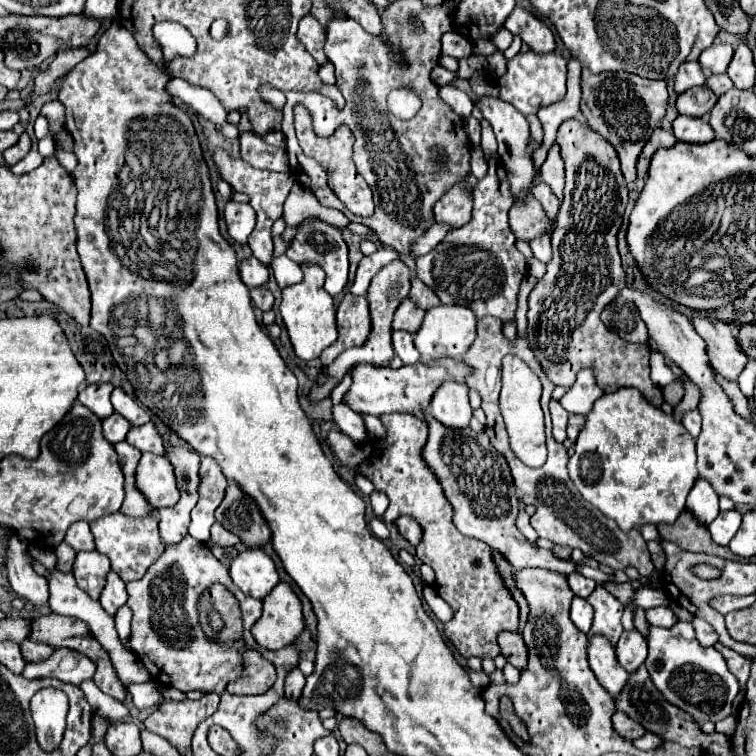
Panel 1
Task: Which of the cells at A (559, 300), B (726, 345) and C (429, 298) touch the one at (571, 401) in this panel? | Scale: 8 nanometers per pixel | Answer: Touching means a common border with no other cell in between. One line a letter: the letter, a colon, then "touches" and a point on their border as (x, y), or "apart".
A: touches (594, 378)
B: apart
C: apart

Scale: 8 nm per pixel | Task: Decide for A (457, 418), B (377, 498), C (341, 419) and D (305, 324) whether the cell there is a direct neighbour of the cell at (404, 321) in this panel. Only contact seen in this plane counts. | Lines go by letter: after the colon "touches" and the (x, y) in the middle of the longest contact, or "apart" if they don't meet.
A: apart
B: apart
C: apart
D: apart

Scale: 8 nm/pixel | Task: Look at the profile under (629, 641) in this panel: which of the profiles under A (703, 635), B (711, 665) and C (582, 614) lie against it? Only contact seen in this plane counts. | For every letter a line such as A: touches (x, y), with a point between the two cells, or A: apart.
A: apart
B: touches (647, 649)
C: apart

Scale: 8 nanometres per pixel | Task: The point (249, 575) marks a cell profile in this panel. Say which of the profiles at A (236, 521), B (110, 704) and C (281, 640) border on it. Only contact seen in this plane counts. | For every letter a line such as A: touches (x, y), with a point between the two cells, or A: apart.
A: touches (252, 547)
B: apart
C: touches (272, 588)

